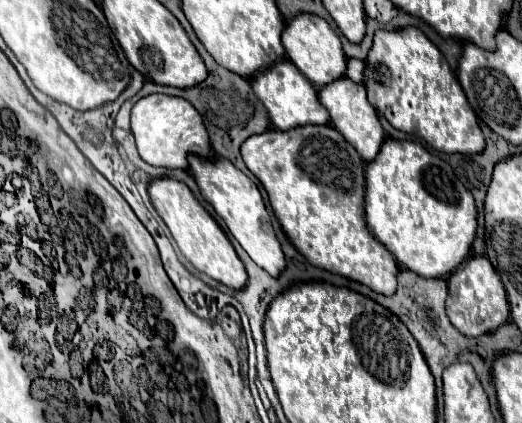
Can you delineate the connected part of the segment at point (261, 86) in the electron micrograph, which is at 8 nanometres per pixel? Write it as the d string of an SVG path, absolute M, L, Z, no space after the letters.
M278 62L266 70L262 70L254 80L254 94L258 94L258 98L264 102L272 126L278 130L292 130L296 126L304 126L304 124L328 124L330 116L324 110L324 106L318 100L318 92L316 88L302 76L302 72L290 62Z

